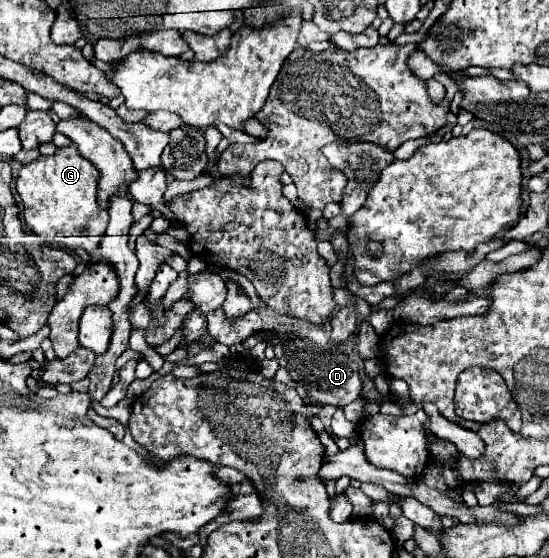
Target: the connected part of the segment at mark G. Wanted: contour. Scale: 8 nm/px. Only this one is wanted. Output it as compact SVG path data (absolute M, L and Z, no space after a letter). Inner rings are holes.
M74 143L68 147L56 149L54 155L40 155L38 159L22 165L22 169L18 171L18 177L16 177L16 191L22 197L24 219L26 219L28 227L36 235L44 235L50 241L56 235L66 235L66 237L104 235L106 225L108 225L108 209L98 203L98 179L100 179L100 171L96 171L96 167L78 153Z

